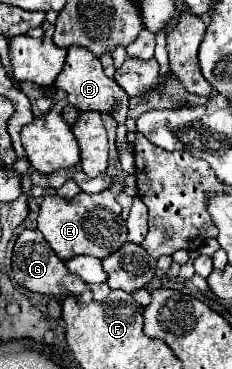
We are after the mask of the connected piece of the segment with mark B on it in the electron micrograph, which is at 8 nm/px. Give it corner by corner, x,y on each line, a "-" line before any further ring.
70,46
68,48
68,56
64,62
64,68
60,72
60,76
56,78
56,88
64,90
68,96
68,104
72,104
78,110
96,110
96,112
114,112
114,120
118,122
116,133
116,148
119,153
119,159
124,172
134,174
135,158
134,153
128,151
128,141
126,138
127,129
125,126
126,114
128,112
130,97
114,80
110,80
104,70
100,60
84,46

